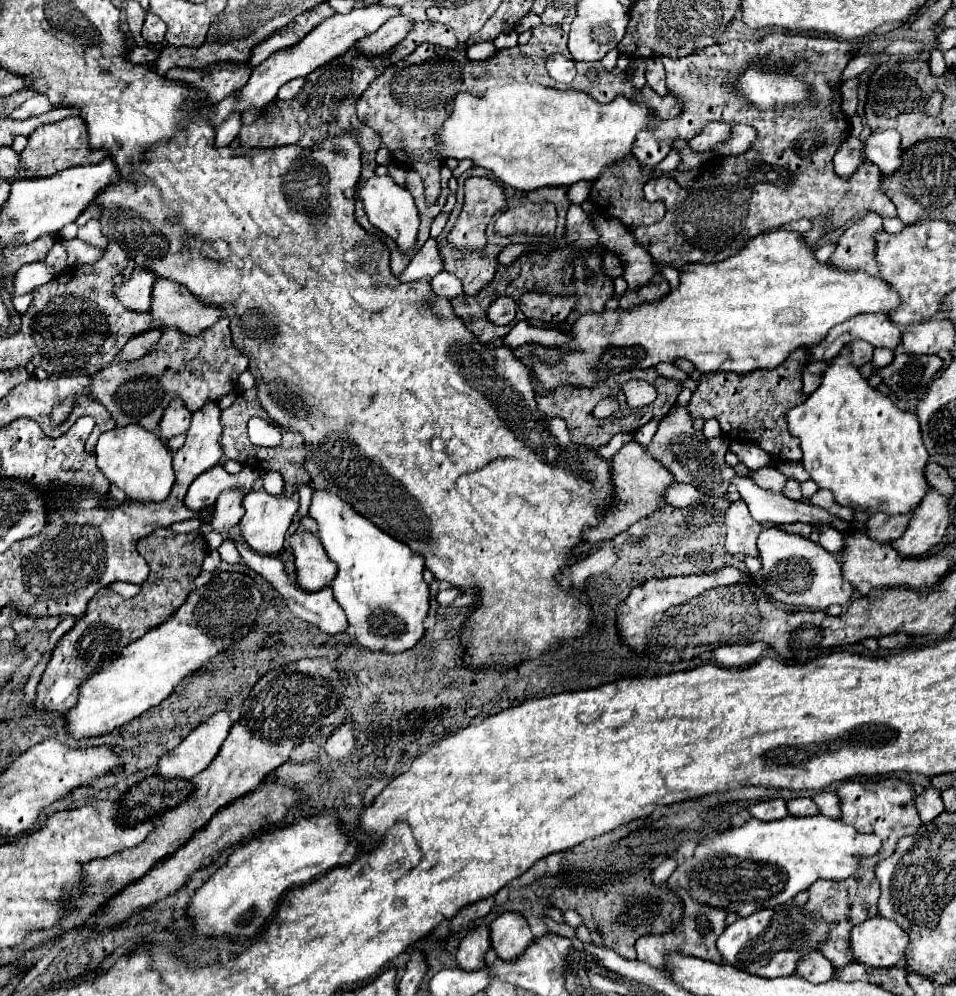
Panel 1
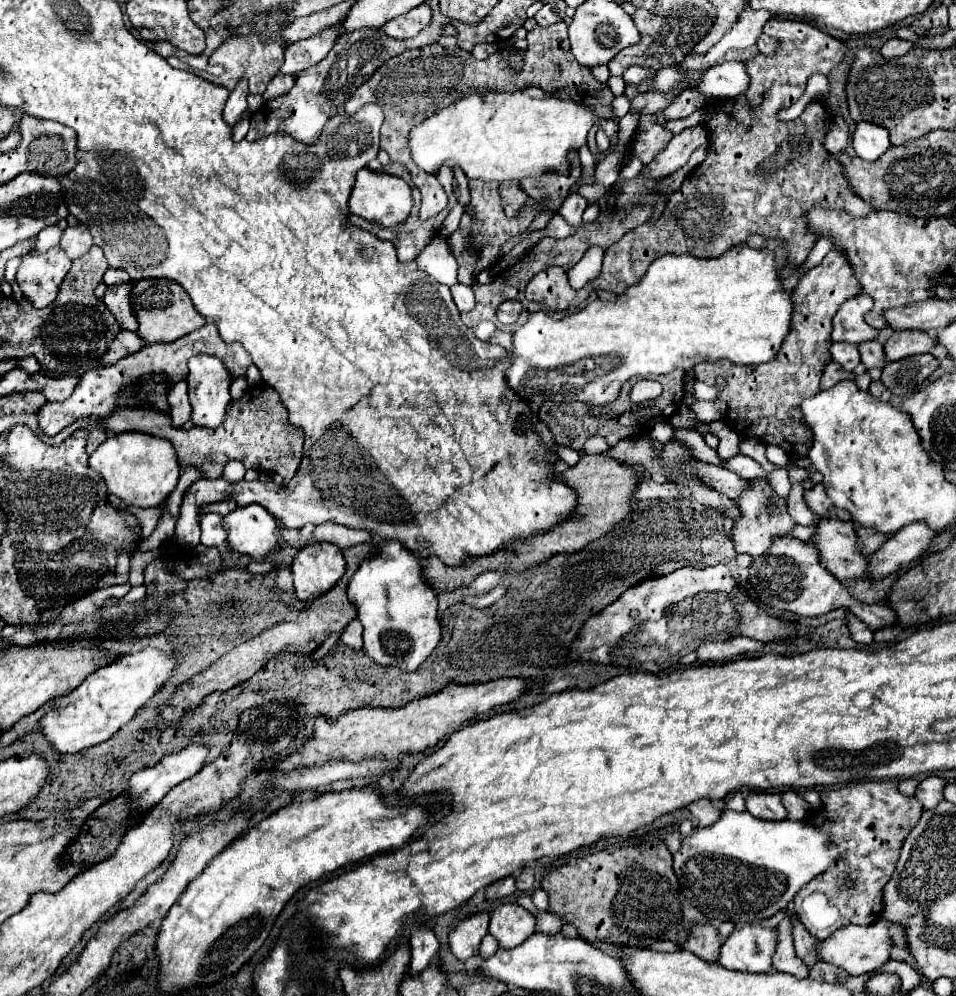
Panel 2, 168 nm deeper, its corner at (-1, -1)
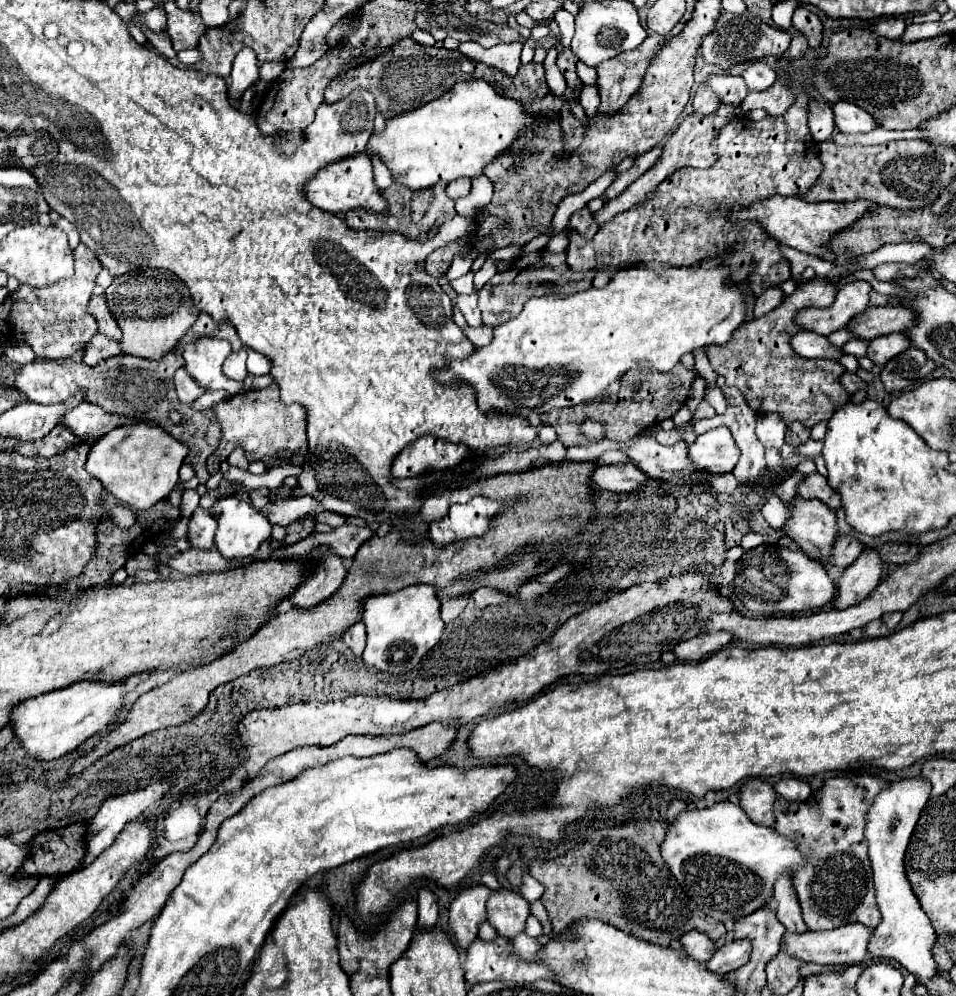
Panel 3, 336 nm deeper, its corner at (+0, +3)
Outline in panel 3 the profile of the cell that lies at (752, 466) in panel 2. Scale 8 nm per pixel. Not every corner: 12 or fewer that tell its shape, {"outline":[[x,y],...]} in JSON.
{"outline":[[727,427],[699,435],[693,465],[731,473],[741,451]]}

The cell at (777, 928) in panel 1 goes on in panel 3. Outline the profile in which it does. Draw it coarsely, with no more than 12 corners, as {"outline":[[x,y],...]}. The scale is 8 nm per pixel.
{"outline":[[749,939],[723,945],[709,959],[715,973],[731,973],[751,957]]}

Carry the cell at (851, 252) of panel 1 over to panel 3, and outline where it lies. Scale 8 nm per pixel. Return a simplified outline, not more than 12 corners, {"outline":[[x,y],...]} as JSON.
{"outline":[[823,277],[731,343],[705,347],[713,371],[757,415],[787,427],[827,421],[849,393],[837,361],[795,355],[795,315],[831,307]]}

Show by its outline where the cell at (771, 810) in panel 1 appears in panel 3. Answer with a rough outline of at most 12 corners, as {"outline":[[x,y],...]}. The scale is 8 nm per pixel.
{"outline":[[749,779],[739,805],[753,823],[773,827],[779,795],[773,785]]}

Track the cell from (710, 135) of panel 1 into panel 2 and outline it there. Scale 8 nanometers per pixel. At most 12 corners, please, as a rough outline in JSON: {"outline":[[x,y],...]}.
{"outline":[[704,127],[684,129],[642,167],[660,179],[674,173],[706,141]]}

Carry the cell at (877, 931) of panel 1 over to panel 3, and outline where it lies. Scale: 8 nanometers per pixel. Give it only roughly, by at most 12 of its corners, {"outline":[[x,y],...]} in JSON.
{"outline":[[873,931],[785,933],[781,949],[817,965],[857,965]]}

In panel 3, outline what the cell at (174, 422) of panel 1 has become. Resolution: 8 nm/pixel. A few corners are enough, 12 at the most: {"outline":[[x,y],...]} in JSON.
{"outline":[[183,367],[175,371],[181,405],[191,405],[203,389]]}

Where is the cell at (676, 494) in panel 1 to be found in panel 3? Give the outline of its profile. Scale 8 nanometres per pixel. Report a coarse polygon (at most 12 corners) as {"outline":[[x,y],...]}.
{"outline":[[633,463],[599,465],[601,489],[631,493],[649,481]]}

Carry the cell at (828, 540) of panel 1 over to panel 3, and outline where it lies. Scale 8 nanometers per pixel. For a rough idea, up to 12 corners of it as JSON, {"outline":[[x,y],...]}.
{"outline":[[773,415],[757,419],[757,437],[781,451],[785,425]]}

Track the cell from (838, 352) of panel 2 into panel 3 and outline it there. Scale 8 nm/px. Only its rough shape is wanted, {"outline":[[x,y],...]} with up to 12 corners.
{"outline":[[813,331],[791,339],[793,349],[807,359],[839,361],[843,349]]}

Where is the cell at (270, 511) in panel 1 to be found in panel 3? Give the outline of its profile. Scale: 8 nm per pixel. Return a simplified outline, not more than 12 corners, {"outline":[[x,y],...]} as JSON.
{"outline":[[241,497],[209,509],[225,559],[243,559],[271,537],[273,525]]}

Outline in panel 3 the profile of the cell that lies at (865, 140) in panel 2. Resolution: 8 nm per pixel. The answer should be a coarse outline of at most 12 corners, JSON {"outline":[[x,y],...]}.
{"outline":[[847,101],[835,103],[837,129],[845,135],[869,133],[875,117]]}

